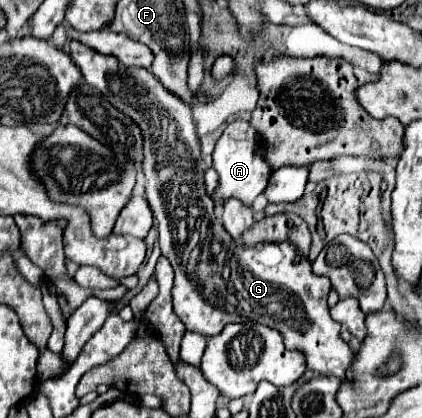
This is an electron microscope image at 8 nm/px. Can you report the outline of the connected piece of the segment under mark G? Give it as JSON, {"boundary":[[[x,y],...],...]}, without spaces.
{"boundary":[[[69,40],[67,48],[69,48],[67,52],[71,60],[81,68],[85,82],[101,90],[101,94],[115,108],[131,116],[143,130],[143,138],[145,138],[143,172],[147,180],[145,192],[147,192],[151,210],[159,220],[161,252],[175,270],[175,284],[171,292],[173,312],[179,316],[185,328],[191,332],[199,332],[203,336],[215,336],[225,328],[225,324],[245,322],[249,318],[253,322],[279,330],[285,338],[287,350],[299,350],[305,354],[307,370],[321,376],[341,376],[343,382],[351,382],[347,380],[347,368],[355,360],[355,352],[339,336],[341,326],[329,318],[327,294],[331,290],[331,282],[325,276],[315,276],[311,272],[311,262],[303,258],[291,242],[279,242],[279,244],[267,242],[255,248],[245,248],[235,244],[231,236],[225,232],[225,228],[221,226],[221,222],[213,216],[213,208],[211,208],[213,202],[207,196],[205,184],[203,184],[201,150],[195,138],[191,108],[179,96],[169,94],[169,90],[149,70],[127,68],[117,58],[99,54],[89,46],[83,46],[83,42]]]}

